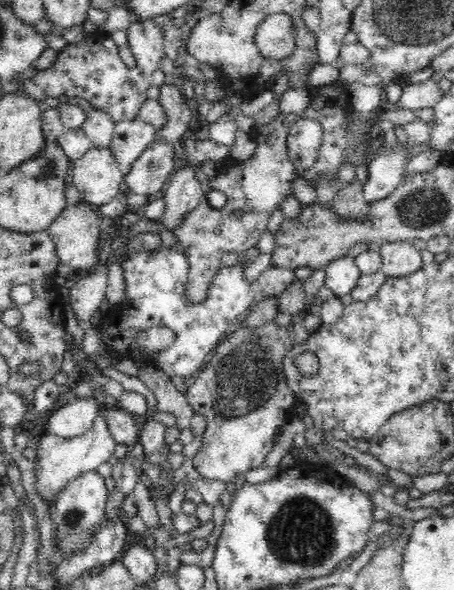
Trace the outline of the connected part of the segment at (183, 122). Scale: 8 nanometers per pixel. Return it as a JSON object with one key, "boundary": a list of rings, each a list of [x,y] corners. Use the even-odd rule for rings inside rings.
{"boundary":[[[164,84],[160,88],[158,100],[165,109],[167,122],[157,131],[156,136],[178,146],[188,134],[188,123],[191,120],[186,91],[181,91],[174,84]]]}

